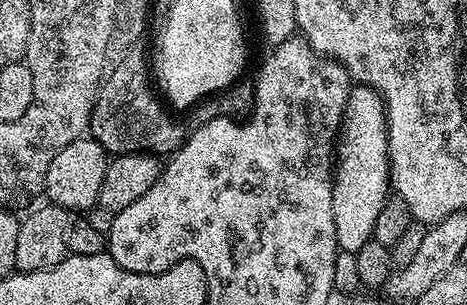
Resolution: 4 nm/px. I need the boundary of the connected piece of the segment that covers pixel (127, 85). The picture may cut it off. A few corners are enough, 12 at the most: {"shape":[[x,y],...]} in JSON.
{"shape":[[127,60],[99,88],[88,133],[107,154],[173,155],[180,122]]}

